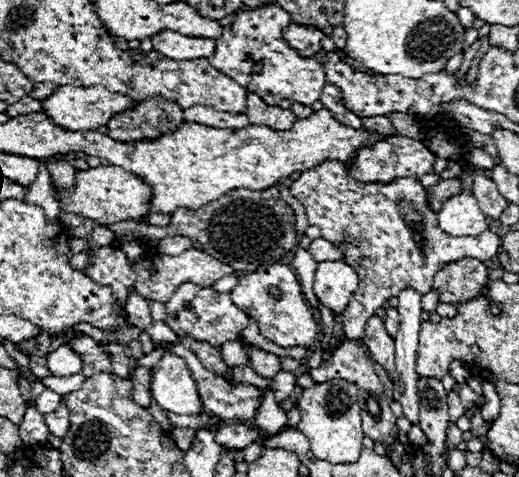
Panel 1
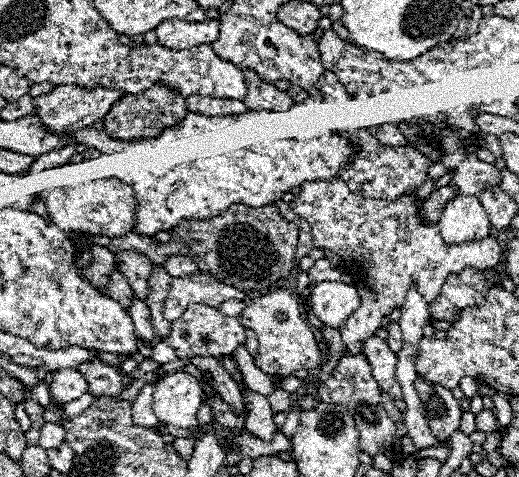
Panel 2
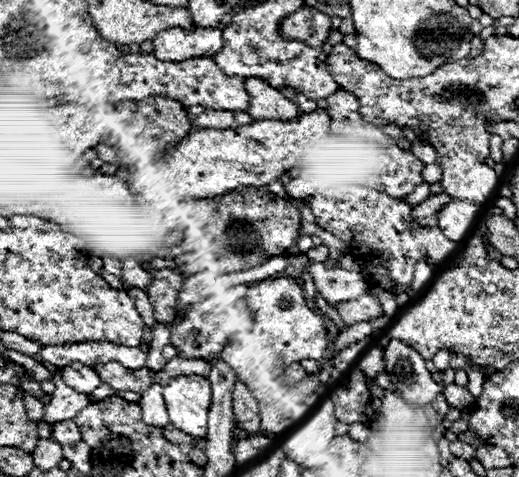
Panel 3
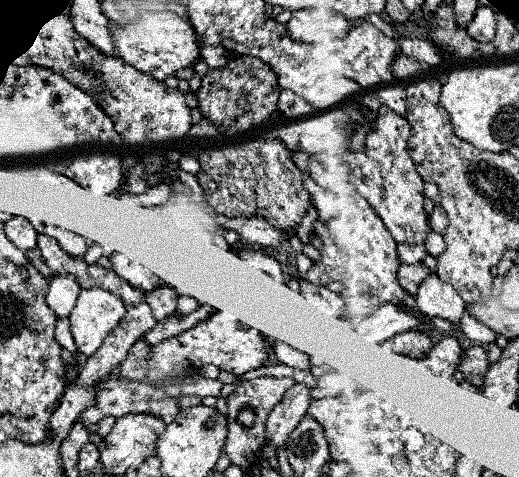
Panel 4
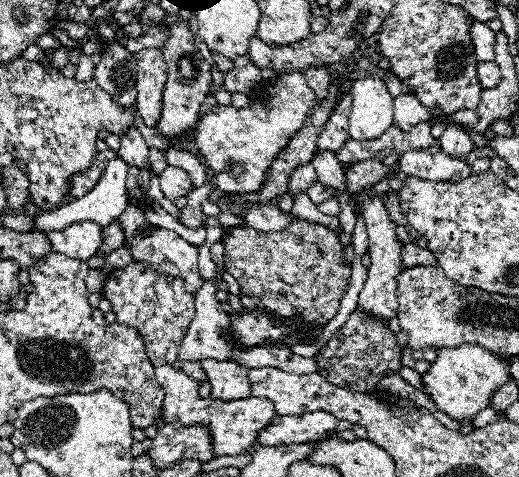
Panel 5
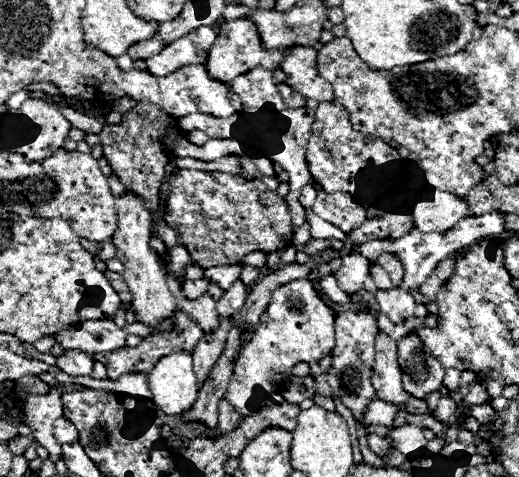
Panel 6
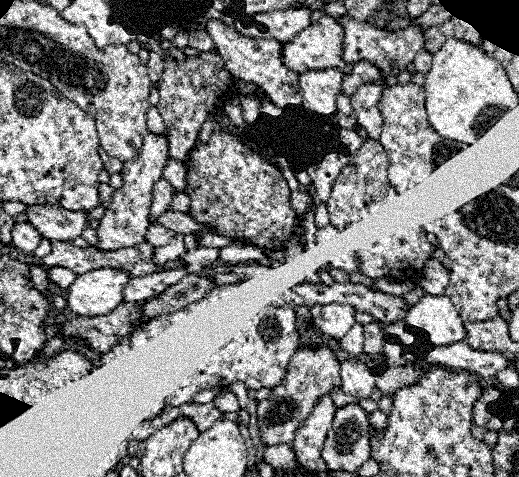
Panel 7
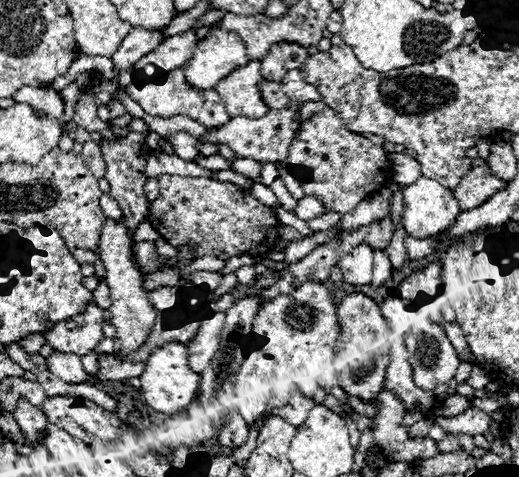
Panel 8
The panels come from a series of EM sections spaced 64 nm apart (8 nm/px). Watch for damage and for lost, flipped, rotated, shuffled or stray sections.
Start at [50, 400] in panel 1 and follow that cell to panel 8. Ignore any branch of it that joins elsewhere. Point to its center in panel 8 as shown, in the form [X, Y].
[62, 443]

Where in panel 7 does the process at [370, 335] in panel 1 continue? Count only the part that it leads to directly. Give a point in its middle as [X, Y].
[309, 442]

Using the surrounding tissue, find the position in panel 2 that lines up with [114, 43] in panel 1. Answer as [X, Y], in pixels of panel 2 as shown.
[120, 36]

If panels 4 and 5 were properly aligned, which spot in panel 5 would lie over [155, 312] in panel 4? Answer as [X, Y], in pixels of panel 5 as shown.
[325, 145]

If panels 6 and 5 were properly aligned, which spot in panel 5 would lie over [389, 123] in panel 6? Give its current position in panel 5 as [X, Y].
[111, 334]

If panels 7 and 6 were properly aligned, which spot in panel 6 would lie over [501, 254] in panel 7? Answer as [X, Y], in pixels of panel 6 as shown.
[455, 121]

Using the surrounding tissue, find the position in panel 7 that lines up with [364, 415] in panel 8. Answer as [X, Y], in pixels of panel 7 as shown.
[265, 454]

